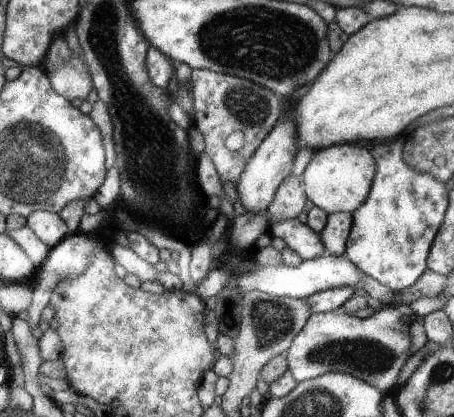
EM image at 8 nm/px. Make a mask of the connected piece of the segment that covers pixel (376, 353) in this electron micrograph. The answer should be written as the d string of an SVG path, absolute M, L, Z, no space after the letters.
M384 306L363 318L352 317L339 310L315 313L307 319L285 353L288 368L297 382L325 373L347 373L374 385L385 394L393 394L398 388L402 368L410 358L409 328L404 309L397 306Z

